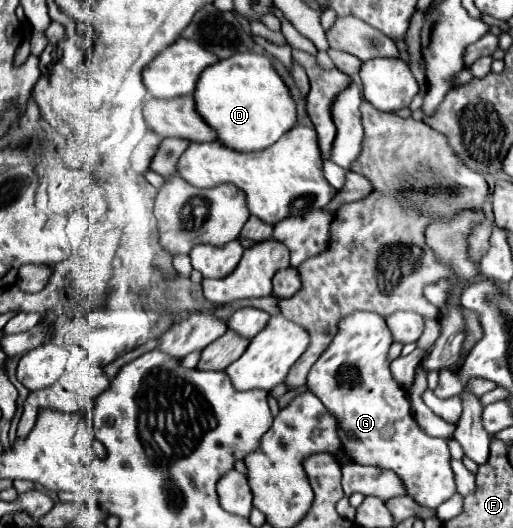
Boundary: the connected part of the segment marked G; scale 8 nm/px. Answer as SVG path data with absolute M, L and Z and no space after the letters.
M354 312L340 322L340 330L334 336L332 344L324 350L318 362L312 366L308 374L308 388L324 402L328 412L340 420L340 440L344 440L342 448L348 458L362 466L376 466L384 470L396 472L400 476L406 496L410 496L416 504L426 508L438 508L450 496L456 494L454 474L450 468L450 450L444 438L428 436L412 414L412 404L404 388L398 386L390 372L388 348L392 344L390 330L384 320L380 320L374 312Z

